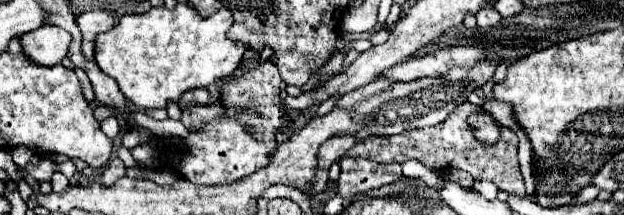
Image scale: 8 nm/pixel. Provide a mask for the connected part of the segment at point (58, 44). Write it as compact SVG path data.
M43 25L21 37L23 51L39 65L57 65L67 55L71 35L55 25Z

